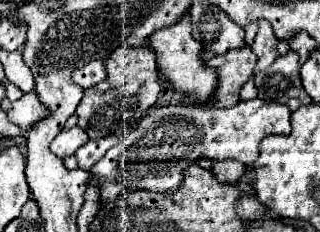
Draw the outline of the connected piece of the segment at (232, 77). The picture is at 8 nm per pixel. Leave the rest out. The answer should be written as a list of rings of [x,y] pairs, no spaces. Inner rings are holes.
[[[249,45],[237,51],[227,51],[225,55],[215,55],[207,61],[209,67],[219,69],[219,85],[213,95],[215,107],[233,107],[239,101],[239,91],[255,73],[257,55]]]

